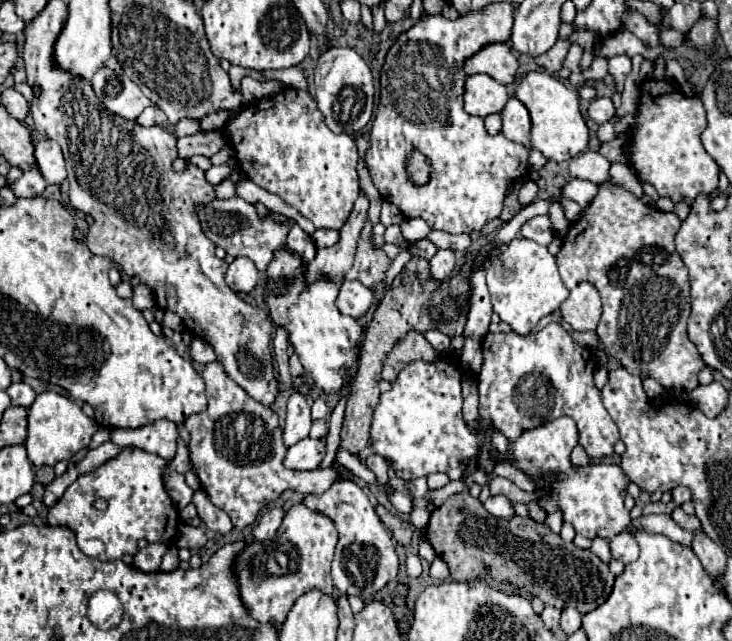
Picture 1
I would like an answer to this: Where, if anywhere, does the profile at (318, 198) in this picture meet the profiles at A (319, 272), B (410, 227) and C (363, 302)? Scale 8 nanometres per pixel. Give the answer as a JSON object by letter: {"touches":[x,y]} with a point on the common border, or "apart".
{"A":{"touches":[352,209]},"B":"apart","C":"apart"}

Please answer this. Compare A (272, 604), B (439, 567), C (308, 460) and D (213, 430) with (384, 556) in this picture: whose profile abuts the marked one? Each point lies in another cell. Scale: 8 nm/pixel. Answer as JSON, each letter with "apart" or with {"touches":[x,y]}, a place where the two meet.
{"A":{"touches":[336,542]},"B":"apart","C":"apart","D":{"touches":[323,491]}}

